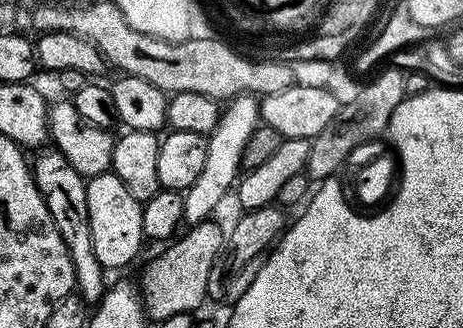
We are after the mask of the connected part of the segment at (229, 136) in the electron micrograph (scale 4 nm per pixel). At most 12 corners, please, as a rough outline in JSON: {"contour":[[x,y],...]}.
{"contour":[[256,96],[234,97],[207,137],[203,175],[184,194],[206,220],[234,188],[258,125]]}

